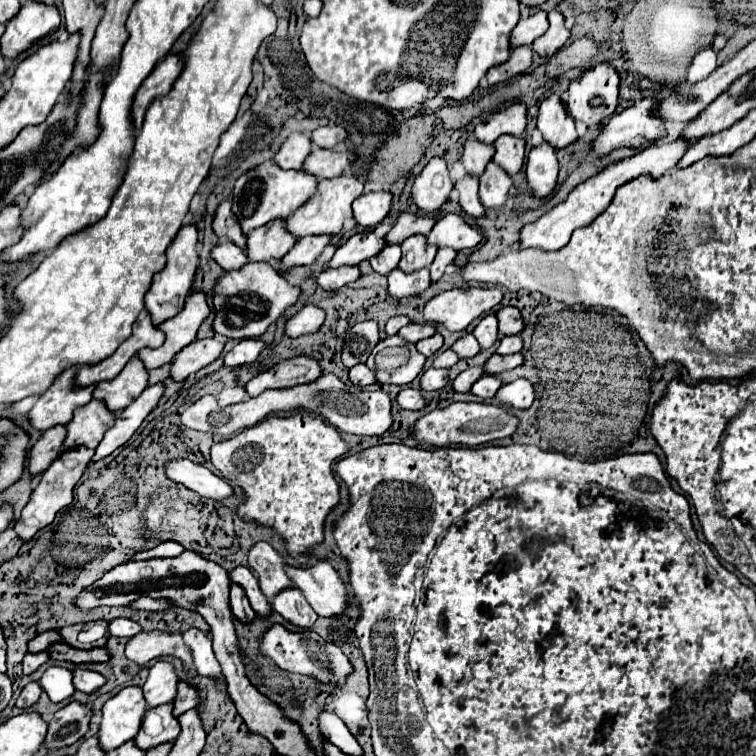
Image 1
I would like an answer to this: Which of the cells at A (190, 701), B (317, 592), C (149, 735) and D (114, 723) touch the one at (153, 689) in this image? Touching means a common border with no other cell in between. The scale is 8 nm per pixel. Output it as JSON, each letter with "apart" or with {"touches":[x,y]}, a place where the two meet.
{"A":{"touches":[176,692]},"B":"apart","C":{"touches":[160,704]},"D":{"touches":[144,698]}}

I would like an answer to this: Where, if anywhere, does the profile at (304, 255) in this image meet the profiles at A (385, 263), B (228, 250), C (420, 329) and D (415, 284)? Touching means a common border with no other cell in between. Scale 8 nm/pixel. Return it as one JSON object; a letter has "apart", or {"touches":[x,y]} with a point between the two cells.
{"A":"apart","B":"apart","C":"apart","D":"apart"}

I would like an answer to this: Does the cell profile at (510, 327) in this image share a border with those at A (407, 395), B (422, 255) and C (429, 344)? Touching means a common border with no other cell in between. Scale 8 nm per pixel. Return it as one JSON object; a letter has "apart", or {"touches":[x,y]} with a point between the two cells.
{"A":"apart","B":"apart","C":"apart"}

